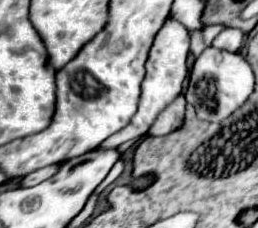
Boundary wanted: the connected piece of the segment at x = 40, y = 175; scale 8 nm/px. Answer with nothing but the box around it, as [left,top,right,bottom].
[20,164,58,186]

